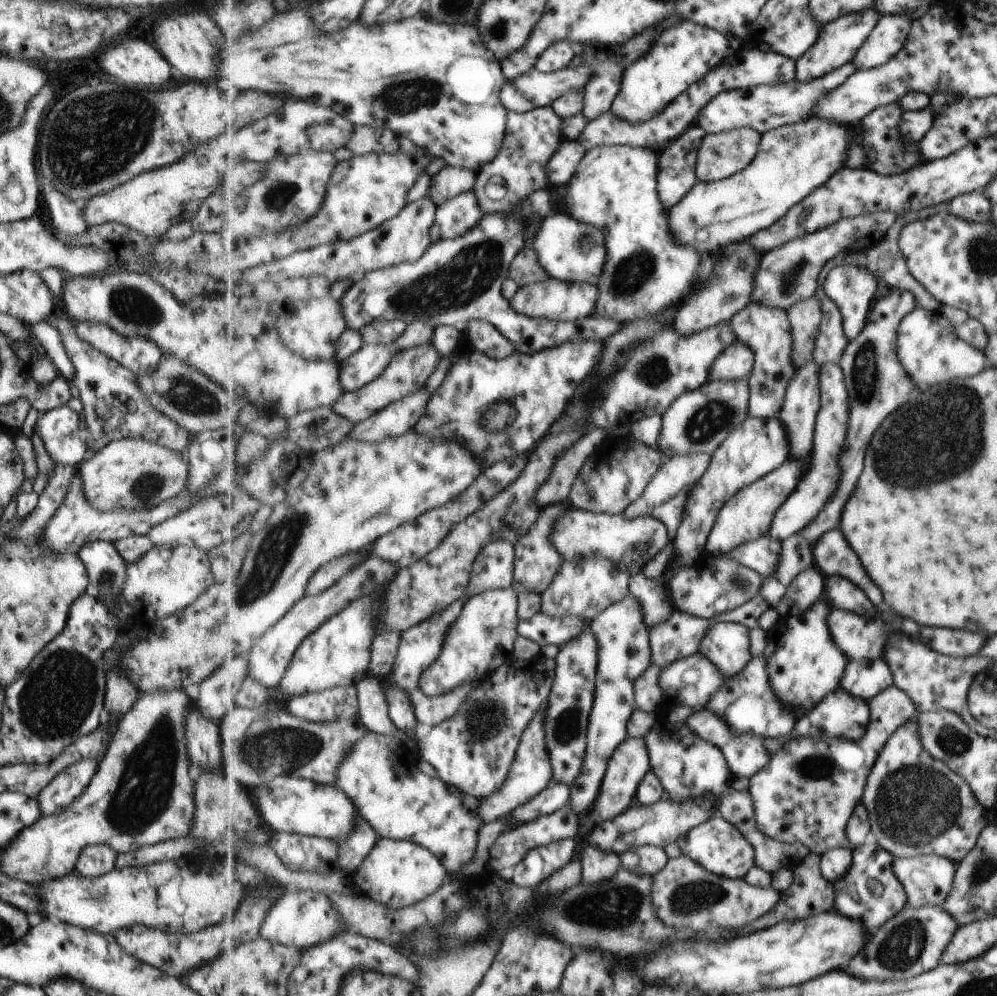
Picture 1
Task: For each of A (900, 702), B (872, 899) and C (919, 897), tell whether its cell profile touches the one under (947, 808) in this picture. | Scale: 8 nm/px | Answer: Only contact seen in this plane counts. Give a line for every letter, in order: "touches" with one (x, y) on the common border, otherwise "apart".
A: touches (880, 754)
B: touches (885, 849)
C: touches (926, 854)

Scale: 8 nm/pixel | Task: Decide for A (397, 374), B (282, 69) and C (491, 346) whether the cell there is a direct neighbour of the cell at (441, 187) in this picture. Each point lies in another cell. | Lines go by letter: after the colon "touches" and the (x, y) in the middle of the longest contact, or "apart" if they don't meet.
A: apart
B: touches (462, 167)
C: apart

